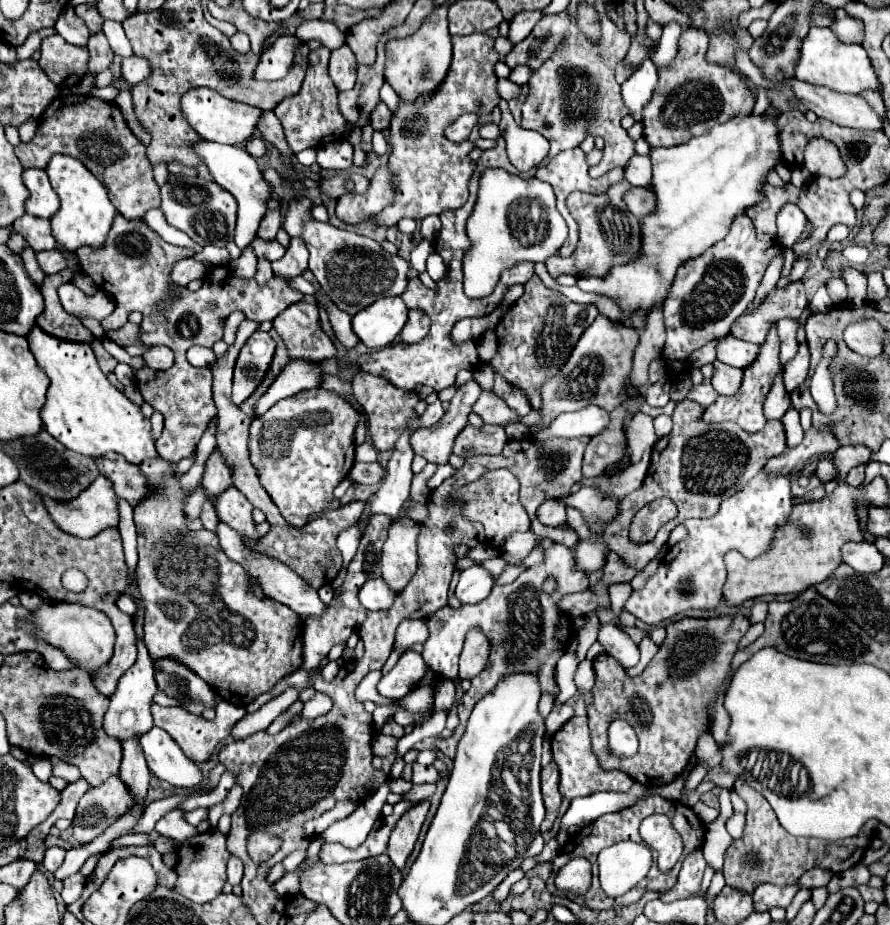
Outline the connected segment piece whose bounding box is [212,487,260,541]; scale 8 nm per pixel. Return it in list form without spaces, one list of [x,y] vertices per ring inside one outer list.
[[[230,487],[220,497],[216,497],[212,501],[212,505],[214,505],[220,521],[230,525],[234,531],[238,531],[240,535],[254,539],[254,541],[260,539],[260,535],[256,531],[256,523],[252,519],[252,505],[236,487]]]

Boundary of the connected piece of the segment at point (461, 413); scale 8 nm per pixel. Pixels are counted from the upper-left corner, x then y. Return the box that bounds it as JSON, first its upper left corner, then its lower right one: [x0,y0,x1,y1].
[410,381,482,465]

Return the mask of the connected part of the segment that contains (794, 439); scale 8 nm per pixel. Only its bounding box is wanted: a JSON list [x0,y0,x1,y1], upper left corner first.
[782,409,802,447]

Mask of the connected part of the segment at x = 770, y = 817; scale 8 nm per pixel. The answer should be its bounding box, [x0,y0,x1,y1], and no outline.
[724,779,874,895]

